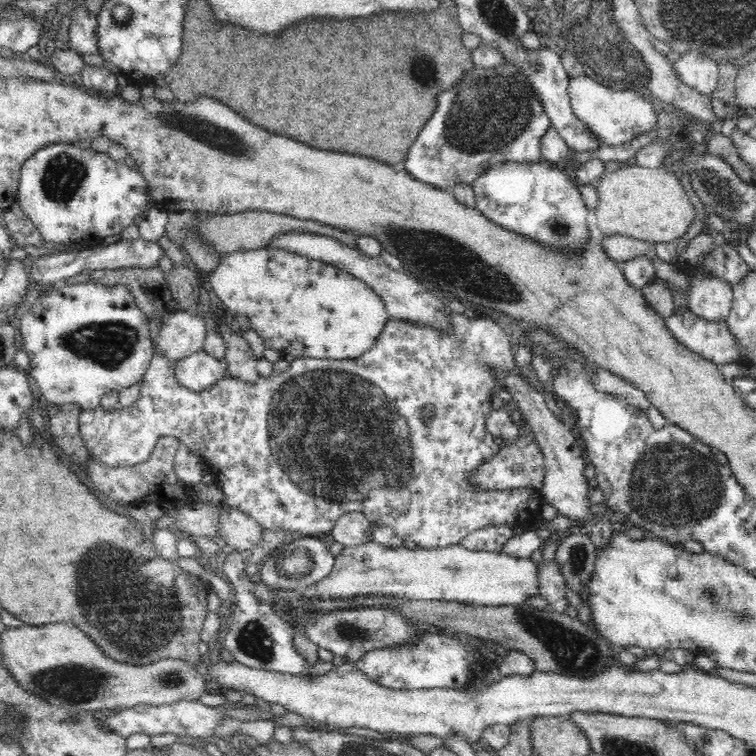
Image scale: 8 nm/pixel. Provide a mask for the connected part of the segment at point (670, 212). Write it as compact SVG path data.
M624 166L604 173L595 185L598 206L592 213L592 222L604 236L621 234L644 242L665 243L681 239L696 218L696 208L684 192L680 179L664 167Z

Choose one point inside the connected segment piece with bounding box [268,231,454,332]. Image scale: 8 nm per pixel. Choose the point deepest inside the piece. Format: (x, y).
(405, 299)

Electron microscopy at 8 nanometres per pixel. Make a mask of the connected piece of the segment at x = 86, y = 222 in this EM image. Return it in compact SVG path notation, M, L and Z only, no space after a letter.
M52 143L47 147L40 148L39 151L33 152L32 156L28 157L28 160L24 161L22 168L20 169L18 184L17 203L19 207L24 211L24 214L34 223L37 231L42 235L43 240L54 247L60 247L71 244L83 244L85 247L94 247L97 243L103 242L107 236L114 236L114 234L120 234L124 228L132 226L136 222L136 218L140 216L140 212L146 208L146 206L152 206L151 198L149 194L147 180L144 179L144 175L138 171L135 167L130 167L124 159L114 160L107 153L100 153L91 147L82 149L77 144L70 143Z

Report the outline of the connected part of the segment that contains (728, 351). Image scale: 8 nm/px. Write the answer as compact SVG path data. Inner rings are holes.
M684 308L676 309L672 316L665 318L665 324L678 342L714 364L736 362L742 353L726 321L706 322L689 308Z

